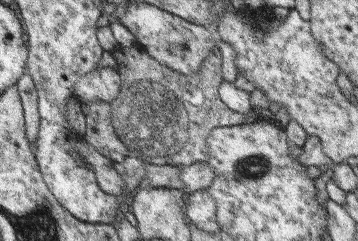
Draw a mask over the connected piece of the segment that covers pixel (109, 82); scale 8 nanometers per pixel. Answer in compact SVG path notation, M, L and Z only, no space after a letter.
M99 67L99 69L84 73L75 82L74 95L81 102L113 101L119 95L120 81L121 77L116 70Z

